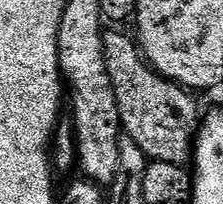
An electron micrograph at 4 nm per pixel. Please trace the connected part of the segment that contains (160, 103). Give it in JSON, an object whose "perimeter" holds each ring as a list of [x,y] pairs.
{"perimeter":[[[110,33],[104,36],[104,59],[108,63],[108,75],[112,79],[112,87],[116,91],[116,101],[120,107],[120,119],[127,138],[134,140],[134,145],[142,153],[147,153],[150,161],[176,163],[183,167],[191,164],[194,146],[200,128],[200,112],[194,102],[195,94],[183,86],[161,77],[146,60],[137,40],[126,33]]]}

